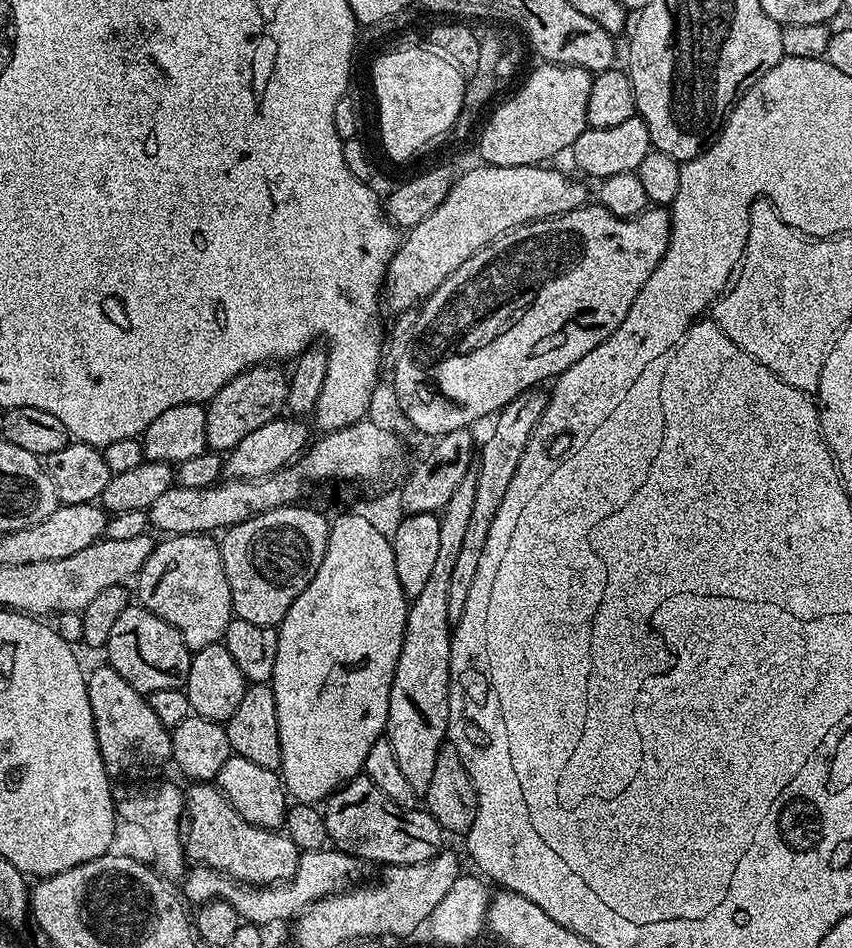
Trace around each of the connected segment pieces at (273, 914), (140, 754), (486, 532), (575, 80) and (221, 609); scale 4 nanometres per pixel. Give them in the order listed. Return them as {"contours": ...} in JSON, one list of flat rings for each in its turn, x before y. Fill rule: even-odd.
{"contours":[[[323,847,313,852,301,852,298,870,293,874,292,879,286,880,282,884,267,886,242,884,229,880,224,873,213,868,192,866,187,869,186,875,183,877,184,892,182,888,182,896,185,901,193,900,193,905,196,906,206,904,209,900,225,900,226,903,234,906,241,921,249,924,269,926,268,924,274,923,275,920,292,922,314,902,353,887,355,880,352,879,359,874,360,867,362,867,361,861,347,852,328,851,327,847]],[[102,664,87,675,87,696,95,719,99,752,109,775,116,776,132,768,156,764,171,757,171,731,162,726,147,702,111,665]],[[539,387,529,388,528,391,518,394,518,398,511,400,504,408,500,409,495,417,496,425,492,433,484,440,484,445,478,448,478,463,475,465,477,472,477,489,475,491,474,507,468,521,458,559,455,561,454,570,450,573,450,588,447,595,449,618,452,622,462,618,466,598,470,598,470,586,476,583,477,576,482,572,482,554,488,545,490,534,497,527,494,514,502,508,502,498,506,498,506,486,510,486,510,478,514,478,514,470,522,467,520,459,530,442,530,434,538,422,538,418,548,405,548,392]],[[544,62,539,66,505,104,493,110,480,136,480,156,485,165,543,165,551,156,567,153,588,127,586,102,590,102,593,73,569,64]],[[208,534,168,536,155,545,135,581,139,603,177,628,193,650,221,643,226,626,234,619,230,586,222,566,220,546]]]}

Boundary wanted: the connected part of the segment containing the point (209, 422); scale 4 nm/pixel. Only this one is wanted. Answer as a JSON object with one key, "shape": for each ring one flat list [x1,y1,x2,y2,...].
{"shape":[[275,363,256,364,242,374,230,378,214,398,206,404,206,442,211,451,219,454,231,452,246,434,266,426,266,422,277,419,285,411,288,393,288,376,283,367]]}

